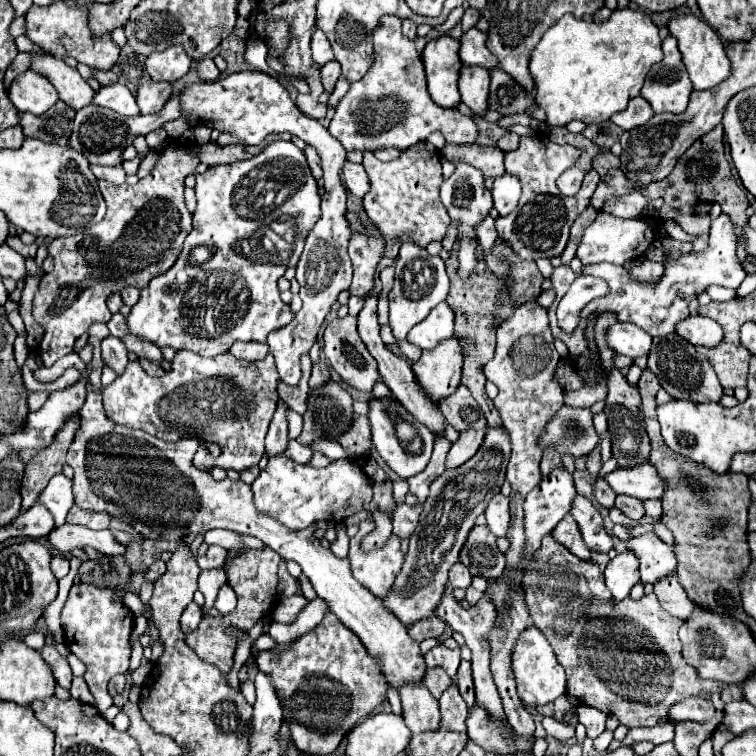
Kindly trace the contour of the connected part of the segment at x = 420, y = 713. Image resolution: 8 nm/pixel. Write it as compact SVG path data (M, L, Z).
M414 684L400 690L402 698L402 716L412 734L432 732L440 728L440 710L438 700L422 684Z

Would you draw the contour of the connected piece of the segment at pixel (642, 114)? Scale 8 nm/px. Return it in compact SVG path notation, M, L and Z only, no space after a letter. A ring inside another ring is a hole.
M638 96L638 98L630 100L626 110L622 110L620 114L614 114L610 120L616 126L620 126L622 130L632 130L632 128L638 128L638 126L646 124L654 114L656 112L652 110L652 106L642 96Z

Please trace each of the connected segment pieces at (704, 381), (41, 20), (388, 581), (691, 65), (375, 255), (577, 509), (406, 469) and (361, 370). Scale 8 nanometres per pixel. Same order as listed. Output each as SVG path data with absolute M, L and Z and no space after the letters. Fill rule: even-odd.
M668 334L664 338L654 338L652 352L648 356L648 368L656 374L662 388L676 400L720 402L720 398L724 394L722 386L718 382L718 376L712 370L710 360L704 354L696 352L696 348L688 340L684 340L676 334Z
M52 2L46 8L32 6L26 14L26 36L40 48L52 52L56 58L72 56L78 62L88 64L90 68L110 70L120 54L120 48L114 44L110 34L94 36L88 26L88 10L80 6L68 6L64 2Z
M364 520L358 524L356 536L350 538L348 560L350 560L352 576L364 588L368 588L376 596L386 596L400 568L402 550L400 550L400 540L394 534L388 538L388 542L382 548L370 552L362 550L362 538L370 534L374 528L376 528L374 520Z
M678 16L668 22L668 30L678 40L678 48L682 52L682 58L684 58L686 70L690 74L690 80L694 84L694 90L714 88L716 84L720 84L722 80L726 80L730 76L732 64L726 56L724 42L704 20L700 20L696 16Z
M353 234L348 244L348 254L354 266L354 278L350 284L350 294L364 296L372 290L376 278L376 266L384 254L386 242L381 237Z
M576 494L572 502L570 514L580 526L584 542L592 552L610 552L612 550L612 536L604 530L604 520L598 508L584 496Z
M372 398L370 402L370 428L372 428L372 442L374 442L374 446L376 446L376 452L382 456L382 460L390 466L390 470L394 470L400 478L412 478L412 476L416 476L416 474L420 474L426 466L428 466L428 462L430 462L430 456L432 456L432 440L434 440L434 434L424 426L424 424L420 424L414 416L410 416L410 412L400 404L400 402L396 402L394 398L382 398L382 400L376 400L376 398ZM398 420L404 420L404 422L408 422L408 424L412 424L414 428L416 428L416 432L418 432L418 436L422 438L422 450L420 452L416 452L416 454L410 454L410 452L406 452L406 448L402 448L400 446L400 442L398 442L398 438L396 438L396 422Z
M334 318L326 330L324 330L324 354L328 358L328 364L338 372L338 376L350 384L352 388L360 392L372 392L374 384L380 380L380 372L376 366L376 360L370 356L370 352L364 348L364 342L360 340L356 332L356 318Z

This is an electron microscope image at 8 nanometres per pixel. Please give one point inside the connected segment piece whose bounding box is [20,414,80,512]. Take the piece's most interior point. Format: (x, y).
(45, 463)

